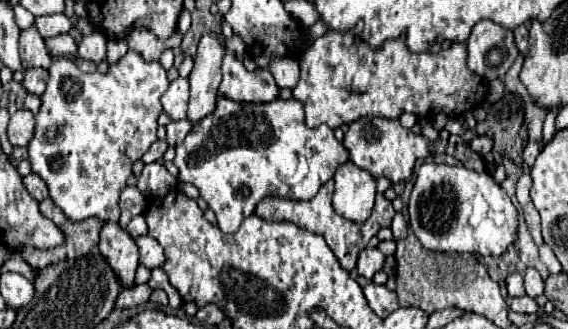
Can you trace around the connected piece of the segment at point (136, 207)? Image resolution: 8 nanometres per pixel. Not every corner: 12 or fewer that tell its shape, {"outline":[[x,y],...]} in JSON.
{"outline":[[136,187],[120,193],[118,225],[126,229],[134,215],[142,213],[144,195]]}

